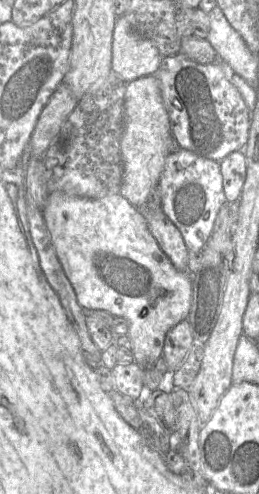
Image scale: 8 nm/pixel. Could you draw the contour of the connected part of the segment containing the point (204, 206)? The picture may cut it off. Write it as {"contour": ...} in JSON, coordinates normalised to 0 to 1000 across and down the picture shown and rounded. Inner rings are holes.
{"contour":[[[714,302],[653,310],[610,379],[625,425],[691,464],[722,502],[776,508],[819,474],[849,421],[880,409],[846,328]]]}

